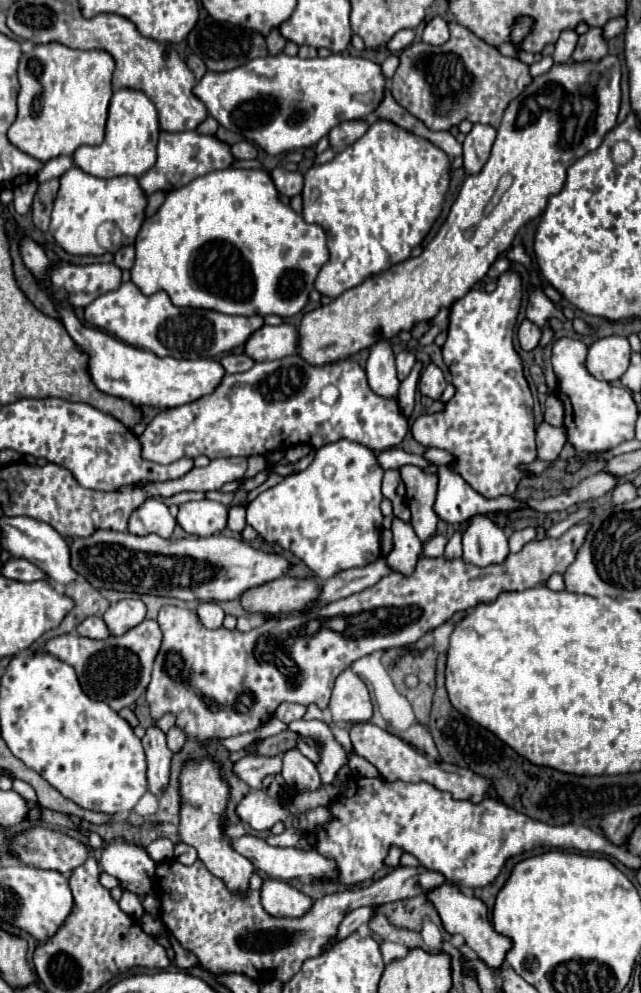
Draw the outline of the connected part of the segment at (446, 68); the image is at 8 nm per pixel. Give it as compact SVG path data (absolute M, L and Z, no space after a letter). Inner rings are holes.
M451 21L449 31L451 37L443 45L415 41L399 53L401 63L391 79L395 101L421 119L431 131L449 131L463 119L499 127L507 103L531 83L529 67L519 59L503 57L495 47L487 45L459 23Z

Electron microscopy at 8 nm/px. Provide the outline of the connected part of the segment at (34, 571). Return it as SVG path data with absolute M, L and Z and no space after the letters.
M9 559L7 563L1 565L1 573L7 579L15 579L15 581L35 581L35 579L45 579L43 571L39 571L39 567L35 567L33 563L29 563L27 559Z

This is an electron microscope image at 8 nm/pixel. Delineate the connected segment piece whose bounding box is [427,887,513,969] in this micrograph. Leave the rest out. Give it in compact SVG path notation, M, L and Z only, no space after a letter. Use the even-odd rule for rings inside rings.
M439 887L439 891L429 891L427 893L431 903L435 905L443 927L451 933L451 935L463 935L465 943L479 955L479 959L489 967L489 969L501 969L505 965L505 955L511 949L511 939L497 933L491 925L491 921L487 919L487 907L481 899L477 897L469 897L463 891L459 891L459 887Z

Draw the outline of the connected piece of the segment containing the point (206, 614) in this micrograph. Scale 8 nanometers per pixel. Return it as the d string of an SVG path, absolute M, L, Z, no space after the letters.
M199 603L197 617L207 629L217 629L217 627L221 627L225 613L217 603Z

